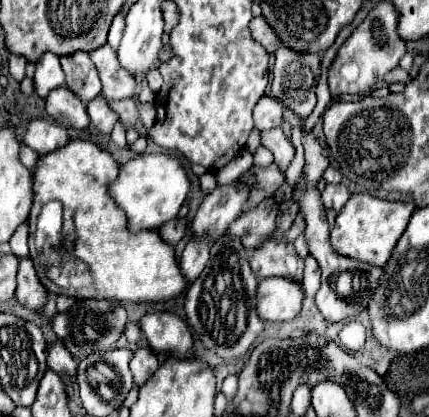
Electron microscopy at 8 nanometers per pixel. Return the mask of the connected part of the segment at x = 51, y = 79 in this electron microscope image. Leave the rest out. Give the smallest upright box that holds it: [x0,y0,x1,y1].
[35,53,65,97]

